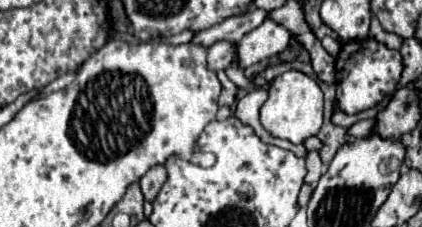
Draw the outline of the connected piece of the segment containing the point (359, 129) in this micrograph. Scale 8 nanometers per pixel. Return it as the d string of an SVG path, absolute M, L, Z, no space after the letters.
M364 119L364 121L354 123L352 127L348 127L348 135L350 135L350 139L352 139L352 141L360 141L360 139L364 139L364 137L372 131L374 123L376 123L374 119Z

